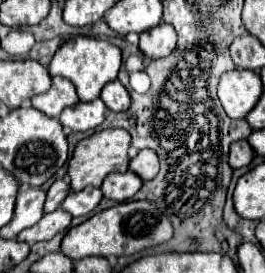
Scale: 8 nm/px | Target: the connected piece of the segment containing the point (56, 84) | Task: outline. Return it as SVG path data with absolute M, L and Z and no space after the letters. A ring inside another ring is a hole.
M53 77L51 89L43 95L33 97L31 103L41 113L45 113L49 117L59 117L65 107L79 103L79 95L71 81L67 81L65 77Z

